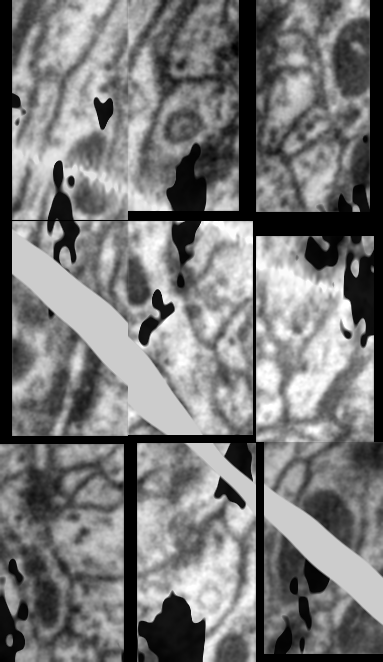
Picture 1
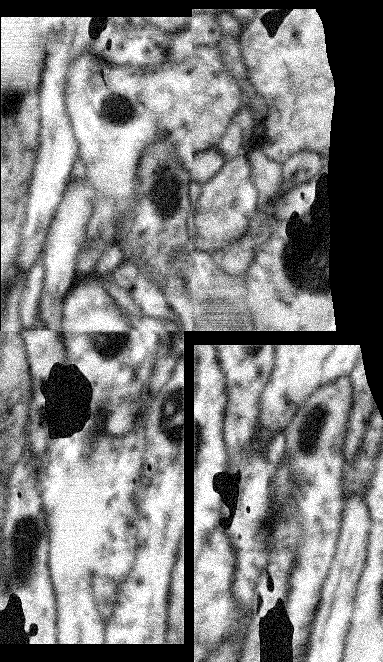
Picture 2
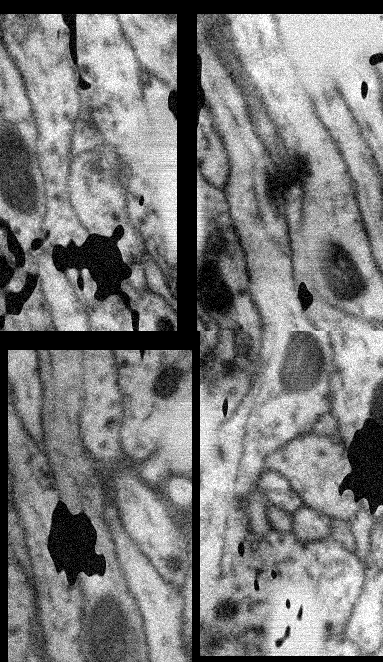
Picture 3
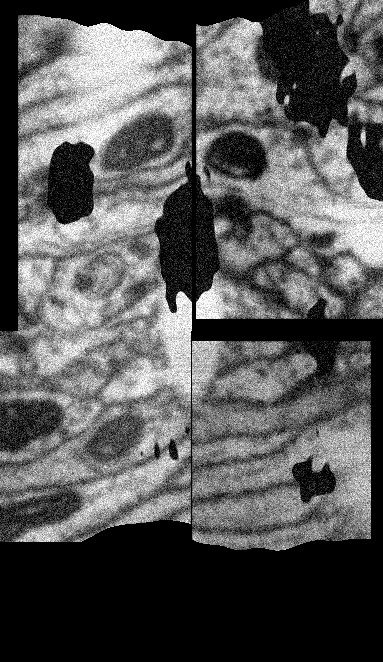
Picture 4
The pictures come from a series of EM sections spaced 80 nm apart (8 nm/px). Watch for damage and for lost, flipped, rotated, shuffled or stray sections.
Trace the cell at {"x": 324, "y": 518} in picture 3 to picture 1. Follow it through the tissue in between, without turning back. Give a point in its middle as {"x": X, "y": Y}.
{"x": 101, "y": 493}

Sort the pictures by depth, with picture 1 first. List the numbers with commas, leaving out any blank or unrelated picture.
1, 4, 3, 2

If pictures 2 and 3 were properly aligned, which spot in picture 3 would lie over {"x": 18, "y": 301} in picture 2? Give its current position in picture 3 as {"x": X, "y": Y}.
{"x": 89, "y": 469}

